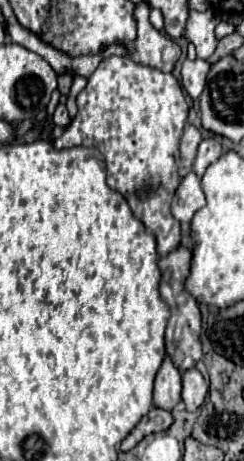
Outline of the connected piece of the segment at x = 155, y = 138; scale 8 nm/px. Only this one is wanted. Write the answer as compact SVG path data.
M110 55L102 59L96 71L88 77L88 85L80 91L80 95L76 97L76 103L78 103L78 115L66 127L66 131L54 141L54 147L56 149L76 147L76 145L98 147L98 151L104 155L104 161L106 161L108 187L126 197L134 215L156 237L160 257L166 257L182 241L180 223L170 213L172 197L180 185L180 175L176 165L178 145L180 145L182 129L188 119L188 103L184 99L178 79L172 73L162 73L160 69L140 65L130 57Z

